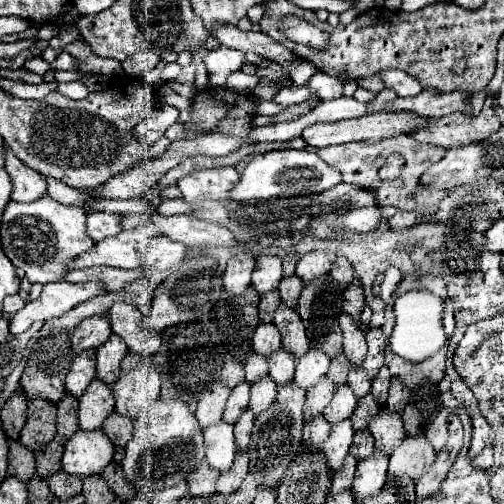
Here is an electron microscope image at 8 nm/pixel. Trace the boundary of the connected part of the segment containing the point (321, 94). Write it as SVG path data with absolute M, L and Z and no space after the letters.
M316 72L308 84L312 94L316 94L320 100L332 100L332 98L338 98L342 96L342 90L344 90L344 82L340 78L332 78L328 74L322 74L322 72Z

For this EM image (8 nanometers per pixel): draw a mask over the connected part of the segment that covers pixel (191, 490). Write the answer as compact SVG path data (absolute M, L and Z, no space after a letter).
M202 460L202 464L186 478L188 494L190 496L212 496L216 492L214 488L216 480L218 480L218 472L206 466L206 460Z

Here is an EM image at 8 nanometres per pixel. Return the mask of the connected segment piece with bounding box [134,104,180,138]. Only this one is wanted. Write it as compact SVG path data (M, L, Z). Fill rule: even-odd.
M162 106L162 108L158 108L158 110L154 110L144 122L140 122L136 128L134 128L134 132L136 132L136 136L138 138L144 138L146 136L146 132L148 130L166 130L166 128L170 128L176 120L178 120L178 108L174 108L174 106Z

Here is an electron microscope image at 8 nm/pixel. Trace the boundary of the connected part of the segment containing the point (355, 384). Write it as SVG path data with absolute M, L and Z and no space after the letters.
M352 366L350 374L348 374L348 386L352 388L352 392L362 398L370 392L370 380L366 378L366 372L362 370L362 366Z

